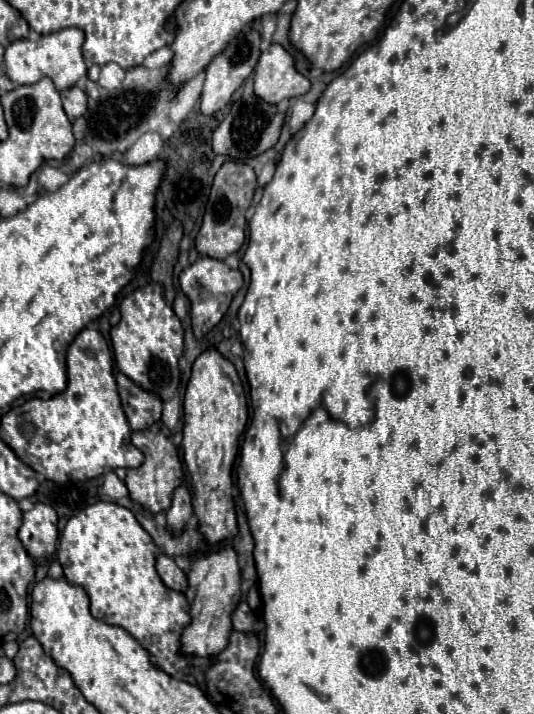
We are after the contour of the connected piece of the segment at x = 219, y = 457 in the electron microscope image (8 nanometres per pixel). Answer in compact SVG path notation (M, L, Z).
M206 349L192 363L192 375L183 399L183 414L182 447L192 479L192 505L206 541L218 543L238 533L232 501L232 469L239 455L240 435L247 428L249 408L236 367L216 349Z

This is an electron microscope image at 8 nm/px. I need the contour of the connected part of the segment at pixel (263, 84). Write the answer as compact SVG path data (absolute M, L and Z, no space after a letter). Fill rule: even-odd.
M270 45L262 53L254 79L254 93L258 97L268 103L280 103L286 97L300 97L308 89L310 81L296 71L294 57L282 45Z

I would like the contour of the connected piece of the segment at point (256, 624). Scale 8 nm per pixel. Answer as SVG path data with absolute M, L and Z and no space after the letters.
M242 601L242 603L238 603L238 607L232 611L232 627L234 627L234 631L258 633L258 631L264 627L264 623L262 623L260 617L256 617L256 615L250 611L248 603Z

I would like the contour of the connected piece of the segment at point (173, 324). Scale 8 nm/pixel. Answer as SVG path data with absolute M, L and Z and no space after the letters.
M150 283L136 289L122 301L120 313L120 323L110 331L116 367L142 389L156 393L164 403L170 401L182 381L178 361L184 351L184 329L172 307L166 305L162 287Z

